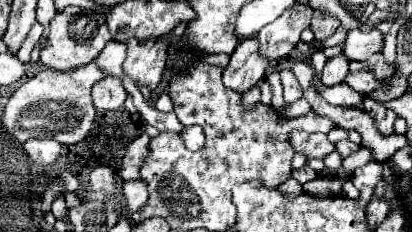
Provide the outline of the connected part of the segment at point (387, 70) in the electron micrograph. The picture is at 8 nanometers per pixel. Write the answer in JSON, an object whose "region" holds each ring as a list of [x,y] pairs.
{"region":[[[372,55],[368,61],[350,61],[350,71],[360,71],[360,69],[368,69],[378,79],[384,79],[384,77],[390,77],[392,75],[394,63],[384,61],[382,55]]]}

